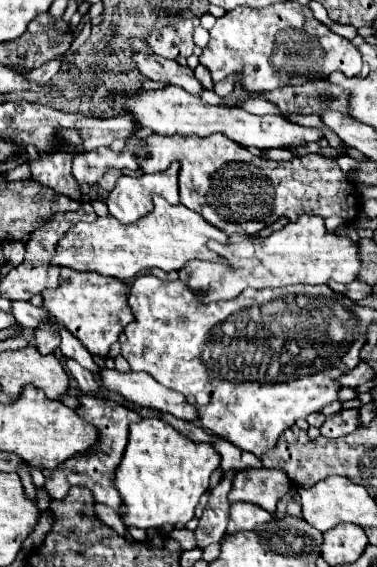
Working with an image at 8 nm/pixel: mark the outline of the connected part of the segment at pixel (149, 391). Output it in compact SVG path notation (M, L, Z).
M102 369L100 381L106 389L122 395L128 401L172 413L174 417L184 421L196 421L194 405L190 405L186 397L182 397L182 393L174 393L172 389L158 385L158 381L154 381L154 377L150 377L148 373L120 373L116 369Z

